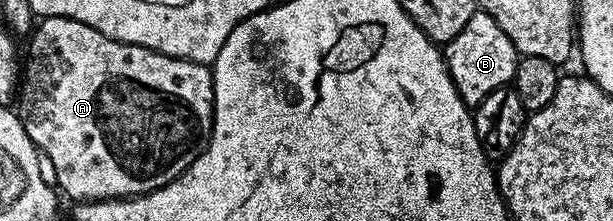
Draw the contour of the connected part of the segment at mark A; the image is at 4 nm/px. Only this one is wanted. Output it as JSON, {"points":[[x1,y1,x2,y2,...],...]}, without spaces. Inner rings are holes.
{"points":[[65,16,43,17,33,27,28,42,28,60,26,56,18,89,18,105,20,104,18,115,26,134,42,153,43,159,47,163,48,160,52,163,52,172,56,175,55,187,63,195,65,192,72,199,72,202,119,200,134,196,147,196,149,192,158,190,174,178,178,178,207,148,208,139,212,137,212,115,214,114,214,86,212,85,212,69,209,65,179,60,173,56,150,50,146,46,115,40,74,18,66,18]]}

